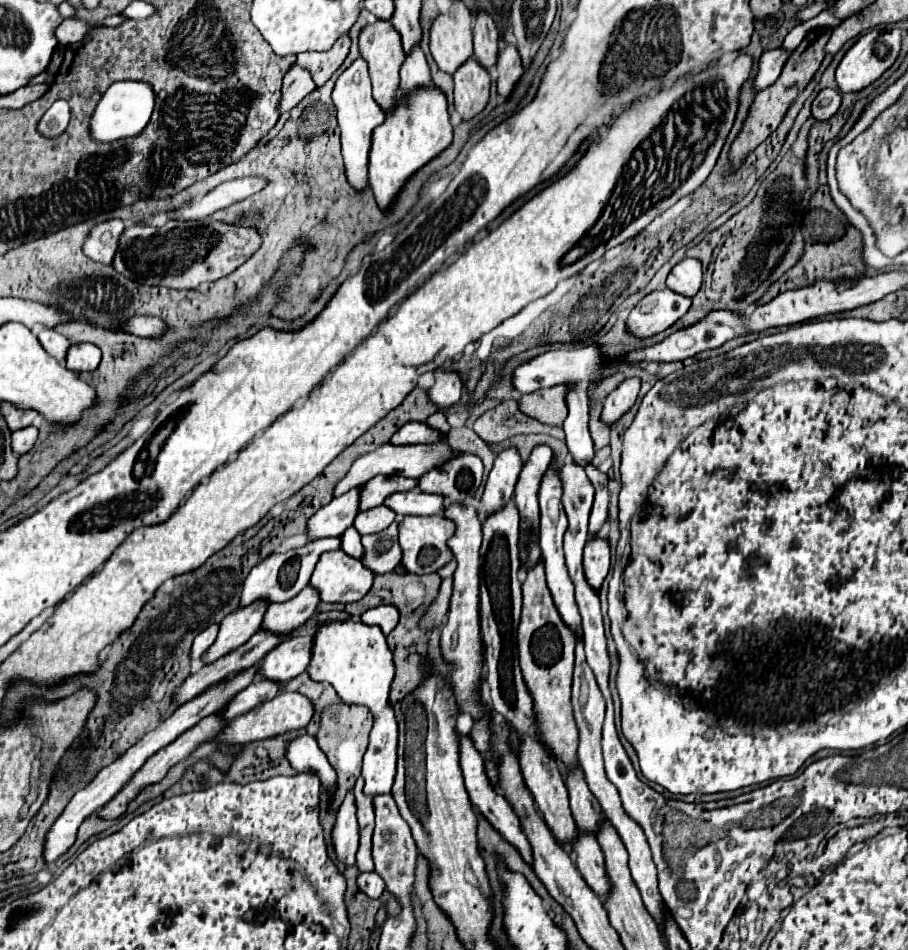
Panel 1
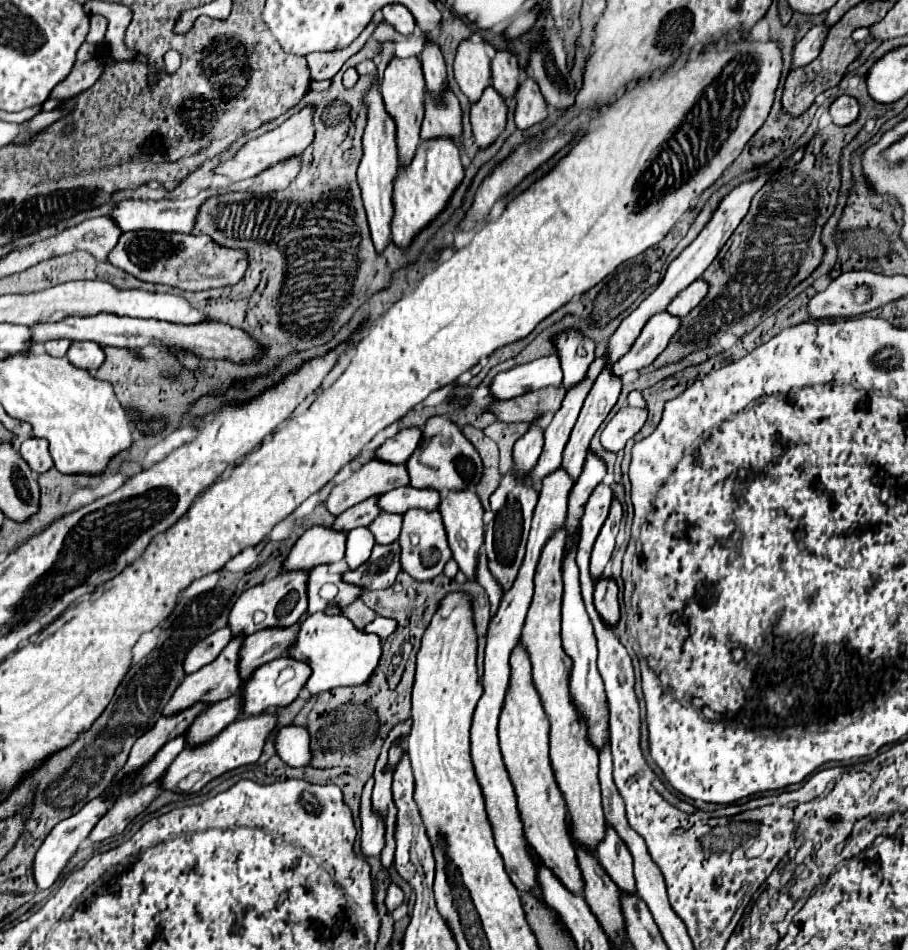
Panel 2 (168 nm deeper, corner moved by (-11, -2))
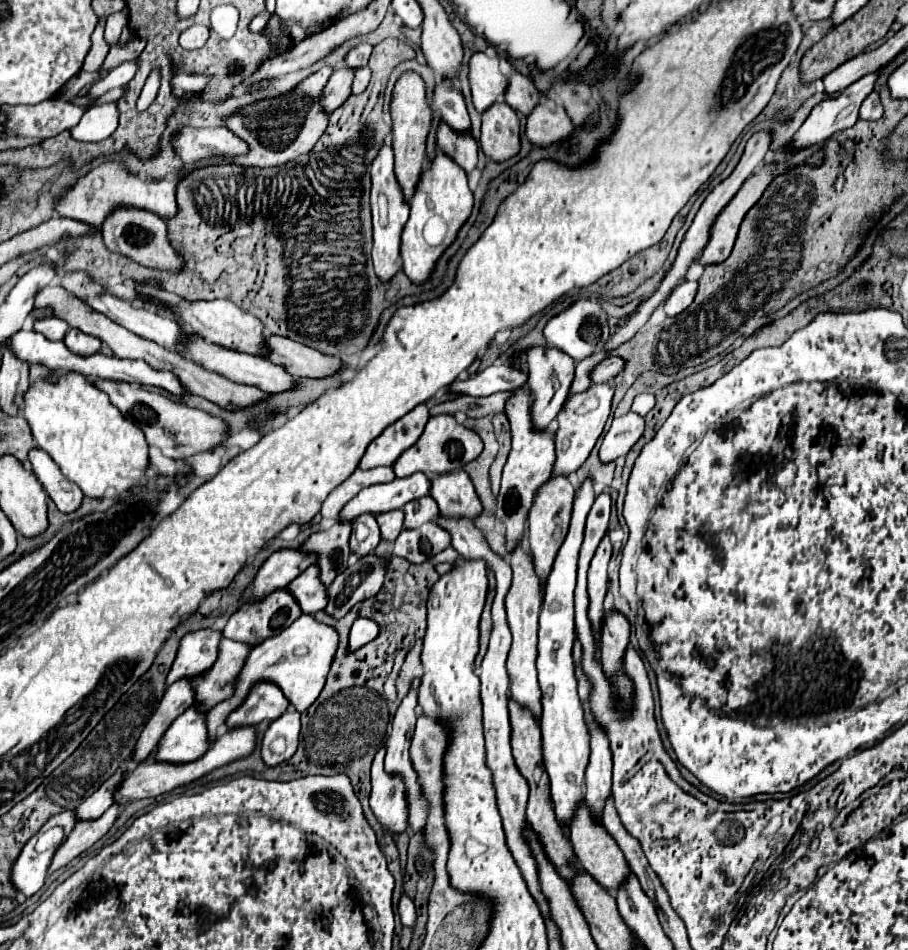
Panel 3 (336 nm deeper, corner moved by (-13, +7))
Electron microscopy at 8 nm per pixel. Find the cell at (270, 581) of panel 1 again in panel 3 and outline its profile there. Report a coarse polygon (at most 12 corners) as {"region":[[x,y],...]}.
{"region":[[287,589],[241,605],[223,637],[261,645],[297,617]]}

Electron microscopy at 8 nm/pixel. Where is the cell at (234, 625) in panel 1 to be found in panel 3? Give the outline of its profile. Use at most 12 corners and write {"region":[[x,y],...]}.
{"region":[[193,679],[173,683],[137,739],[133,759],[147,761],[159,735],[193,705]]}

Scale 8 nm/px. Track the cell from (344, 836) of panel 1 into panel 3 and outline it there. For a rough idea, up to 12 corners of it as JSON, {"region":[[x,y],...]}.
{"region":[[385,745],[371,767],[371,809],[391,833],[409,827],[401,775],[383,767]]}

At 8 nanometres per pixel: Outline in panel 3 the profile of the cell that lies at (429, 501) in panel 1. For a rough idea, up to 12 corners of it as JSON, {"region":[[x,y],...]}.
{"region":[[415,473],[371,485],[343,507],[339,521],[379,515],[429,495],[429,479]]}

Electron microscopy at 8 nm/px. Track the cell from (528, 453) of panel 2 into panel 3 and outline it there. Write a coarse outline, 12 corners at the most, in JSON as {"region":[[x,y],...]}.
{"region":[[553,345],[527,349],[533,421],[545,429],[567,401],[575,361]]}

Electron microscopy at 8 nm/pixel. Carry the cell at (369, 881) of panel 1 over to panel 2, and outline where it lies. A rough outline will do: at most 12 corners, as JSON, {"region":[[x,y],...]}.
{"region":[[397,884],[387,886],[385,904],[395,910],[403,902],[403,892]]}

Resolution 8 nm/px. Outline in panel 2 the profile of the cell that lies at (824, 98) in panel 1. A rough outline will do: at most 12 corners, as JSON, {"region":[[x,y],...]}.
{"region":[[839,96],[829,114],[837,126],[851,124],[859,106],[853,96]]}

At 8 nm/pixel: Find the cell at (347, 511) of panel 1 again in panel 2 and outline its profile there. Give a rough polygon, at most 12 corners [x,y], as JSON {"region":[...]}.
{"region":[[313,526],[295,542],[285,570],[343,560],[347,532]]}

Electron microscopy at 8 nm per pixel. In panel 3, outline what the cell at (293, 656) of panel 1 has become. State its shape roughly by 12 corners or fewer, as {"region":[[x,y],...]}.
{"region":[[259,683],[227,729],[279,719],[289,707],[273,683]]}

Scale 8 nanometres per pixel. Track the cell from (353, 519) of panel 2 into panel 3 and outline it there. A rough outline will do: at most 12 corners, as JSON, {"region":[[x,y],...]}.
{"region":[[351,523],[313,533],[299,551],[317,555],[331,585],[347,569]]}

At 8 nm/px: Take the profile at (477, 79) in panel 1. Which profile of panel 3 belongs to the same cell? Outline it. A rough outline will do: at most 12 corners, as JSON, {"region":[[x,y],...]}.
{"region":[[507,103],[483,113],[479,145],[491,161],[519,153],[521,125]]}

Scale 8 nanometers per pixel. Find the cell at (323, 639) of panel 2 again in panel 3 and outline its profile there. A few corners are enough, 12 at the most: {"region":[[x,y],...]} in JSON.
{"region":[[301,615],[249,653],[207,713],[209,743],[255,683],[299,713],[323,689],[339,635]]}

